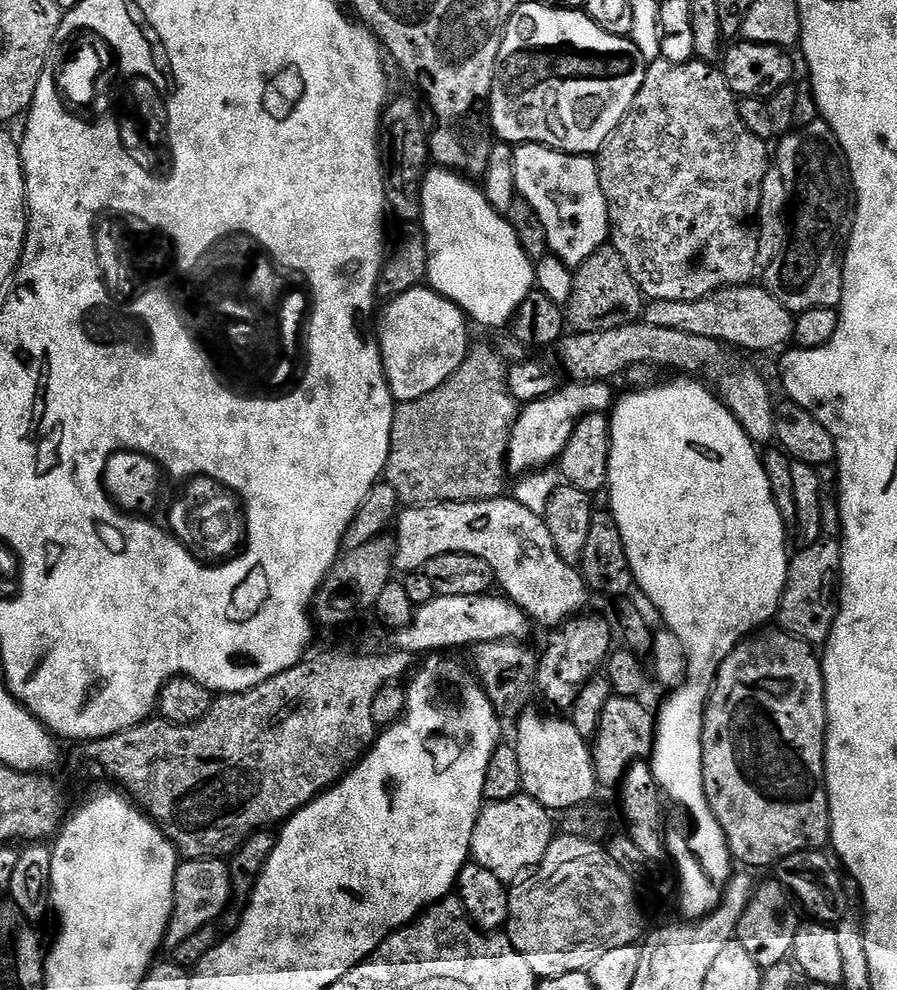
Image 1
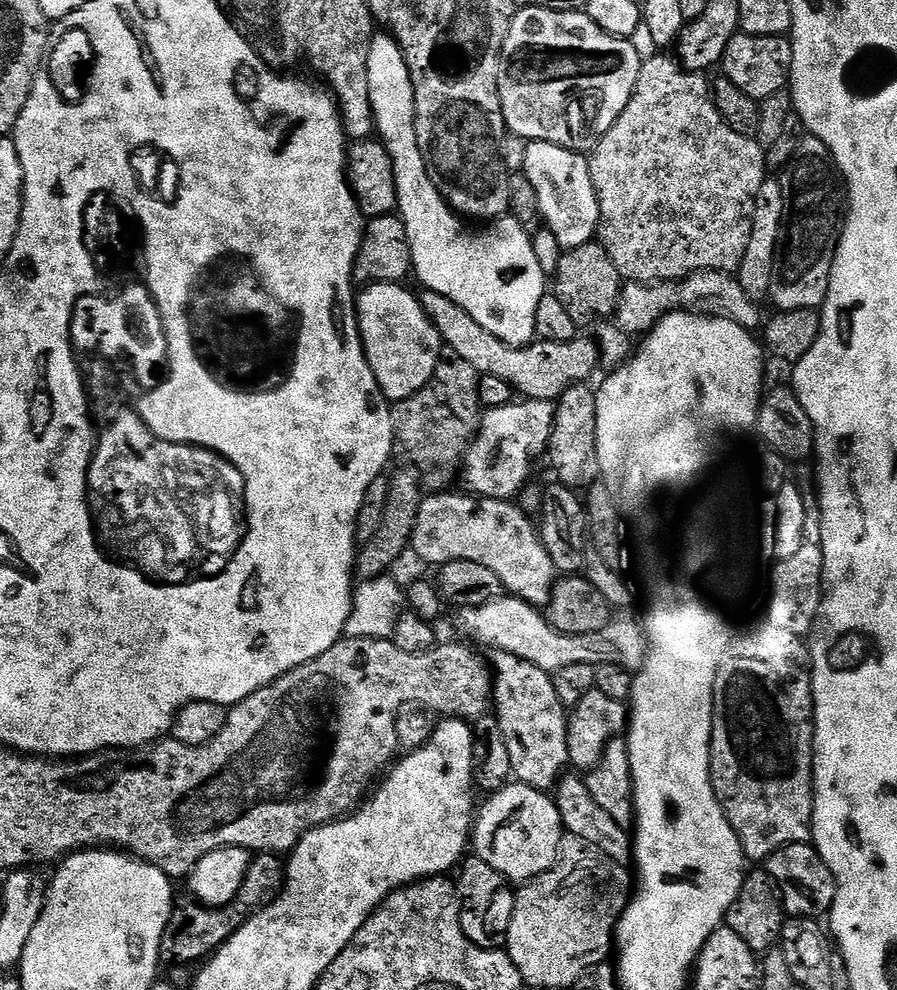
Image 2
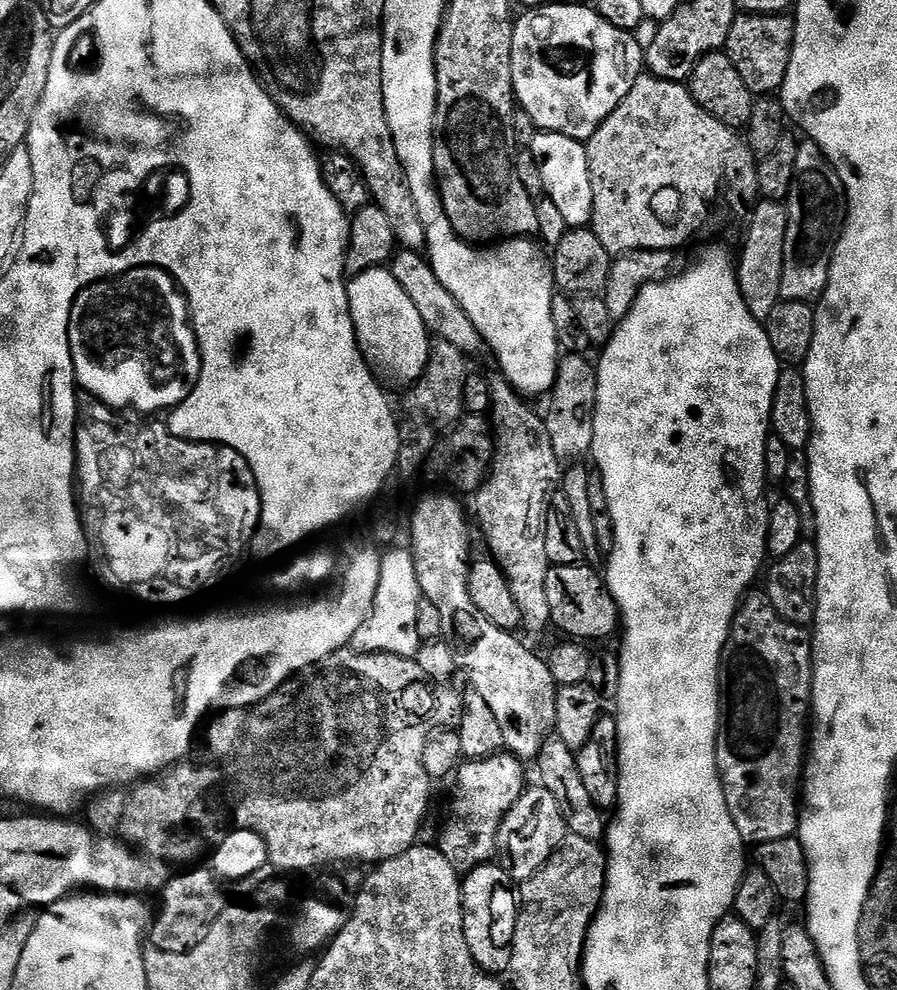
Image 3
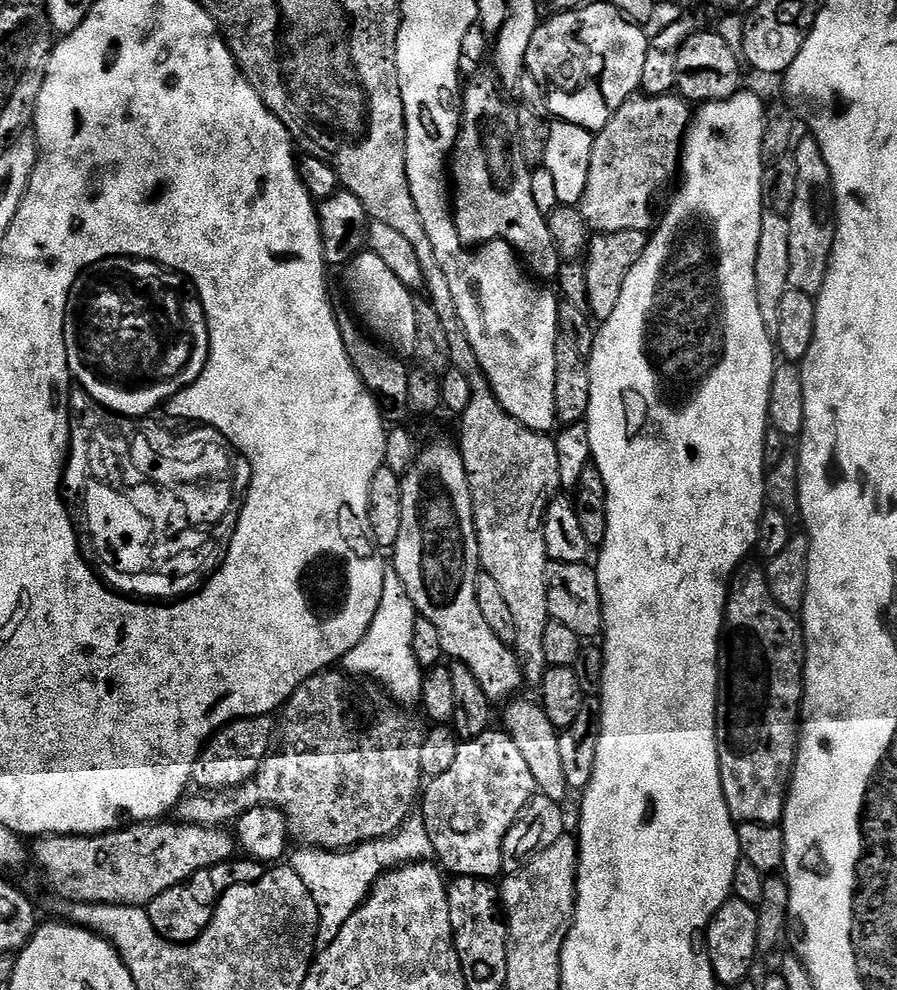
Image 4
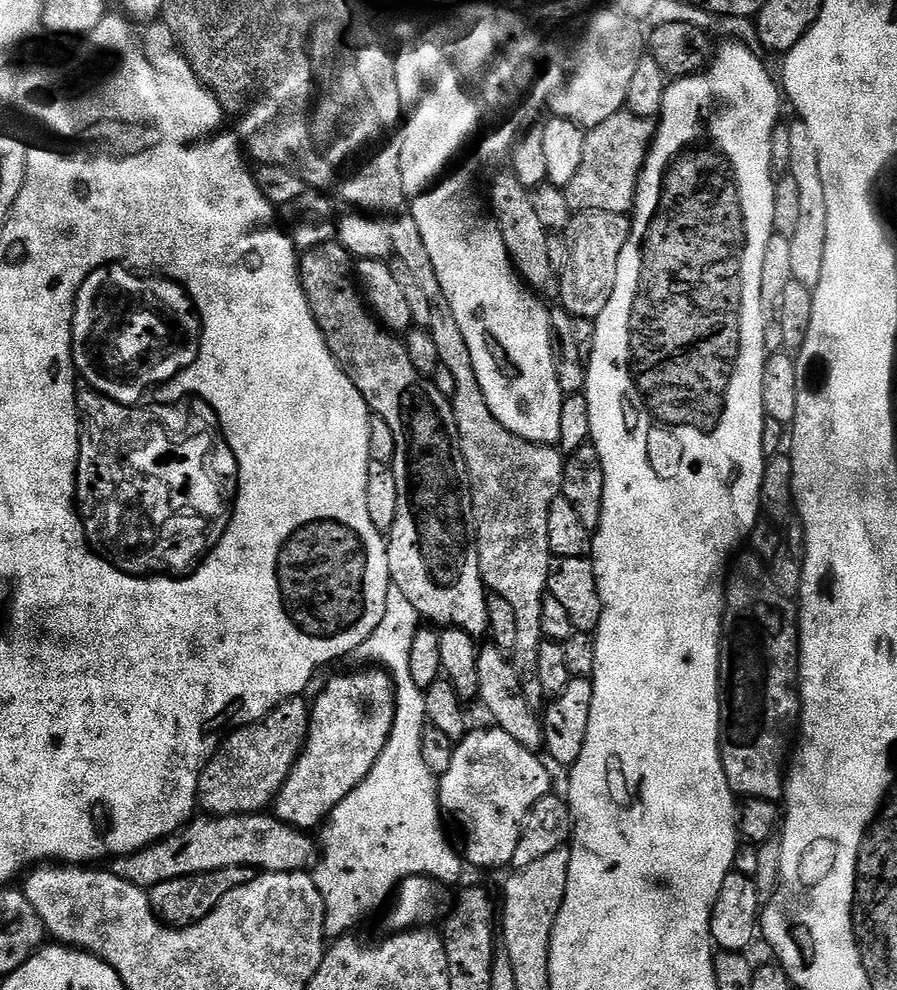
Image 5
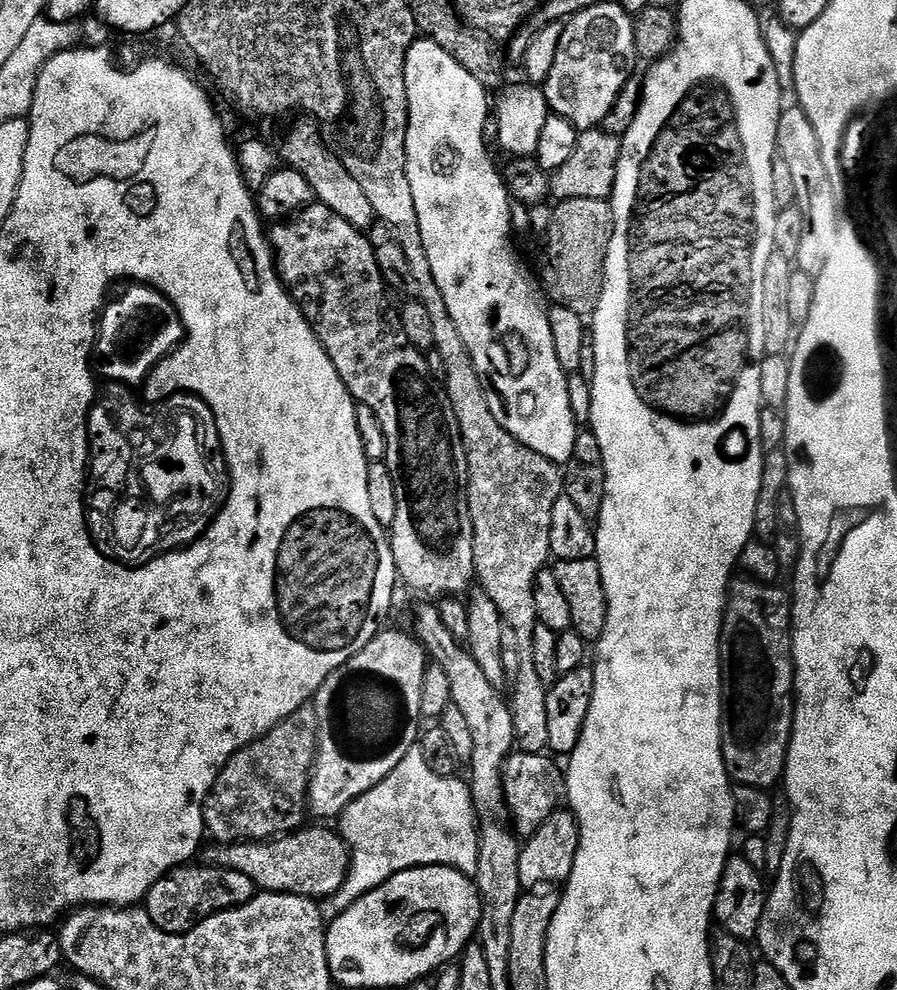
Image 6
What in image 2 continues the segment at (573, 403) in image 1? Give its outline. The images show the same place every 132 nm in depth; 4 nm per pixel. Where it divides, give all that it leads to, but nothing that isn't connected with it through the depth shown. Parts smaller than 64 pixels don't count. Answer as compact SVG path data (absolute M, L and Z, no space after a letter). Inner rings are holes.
M521 399L506 406L489 408L481 415L480 429L464 455L462 471L458 477L459 483L464 483L463 491L473 496L485 496L495 500L515 501L525 488L529 487L532 476L532 467L536 459L543 457L548 451L550 434L554 430L554 418L556 417L556 406L550 400Z

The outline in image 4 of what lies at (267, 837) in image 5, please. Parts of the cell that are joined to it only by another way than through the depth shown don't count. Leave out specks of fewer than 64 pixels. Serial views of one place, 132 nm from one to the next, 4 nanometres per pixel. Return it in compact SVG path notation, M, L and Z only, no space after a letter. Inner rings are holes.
M149 822L129 824L116 832L103 832L101 836L42 836L31 845L31 859L36 859L44 880L57 892L64 902L78 904L121 904L122 906L145 907L158 894L178 886L198 870L206 870L215 864L233 859L238 845L231 831L223 827L207 828L183 822Z

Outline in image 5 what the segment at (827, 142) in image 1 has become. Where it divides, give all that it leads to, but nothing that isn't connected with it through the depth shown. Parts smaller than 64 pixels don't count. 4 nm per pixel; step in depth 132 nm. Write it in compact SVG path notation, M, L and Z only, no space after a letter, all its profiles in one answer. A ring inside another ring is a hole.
M793 119L788 124L790 130L790 166L788 172L798 182L798 190L802 201L802 218L798 221L798 230L790 238L790 255L794 274L793 280L797 280L802 286L815 289L822 278L822 262L826 254L826 190L822 186L822 170L818 166L818 149L814 146L814 138L810 138L810 130L799 119Z

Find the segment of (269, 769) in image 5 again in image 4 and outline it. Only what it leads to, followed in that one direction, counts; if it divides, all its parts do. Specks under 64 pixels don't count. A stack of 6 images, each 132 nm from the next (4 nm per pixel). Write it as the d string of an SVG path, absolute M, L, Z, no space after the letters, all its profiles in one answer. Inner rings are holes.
M271 715L248 716L221 728L205 747L192 775L195 787L210 792L223 788L239 788L260 770L274 744L274 720Z

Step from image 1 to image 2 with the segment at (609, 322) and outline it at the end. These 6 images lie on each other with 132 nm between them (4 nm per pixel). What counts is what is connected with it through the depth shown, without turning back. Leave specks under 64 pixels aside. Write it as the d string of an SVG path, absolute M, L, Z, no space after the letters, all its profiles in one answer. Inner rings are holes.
M593 242L567 249L558 264L554 281L556 281L555 295L559 296L570 310L570 318L574 318L576 325L584 326L592 323L595 325L597 322L615 317L616 307L620 301L622 277L618 266L614 266L603 244Z

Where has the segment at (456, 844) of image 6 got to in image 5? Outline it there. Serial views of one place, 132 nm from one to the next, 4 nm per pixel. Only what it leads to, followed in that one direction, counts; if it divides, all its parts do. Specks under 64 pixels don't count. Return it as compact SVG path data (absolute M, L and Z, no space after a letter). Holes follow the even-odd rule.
M389 585L386 598L386 614L370 638L355 649L352 658L358 662L372 662L374 666L384 669L396 687L396 713L390 738L374 770L349 794L324 821L318 835L318 859L310 875L316 888L322 894L324 903L324 934L328 938L349 935L355 924L360 924L375 908L383 909L390 897L411 876L426 876L437 885L456 884L464 876L465 861L461 853L452 849L448 836L444 833L445 821L440 811L440 789L437 777L426 767L422 758L422 734L429 727L426 714L424 689L415 685L410 671L410 651L422 618L407 601L406 594Z

